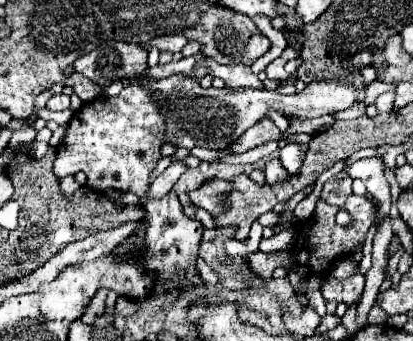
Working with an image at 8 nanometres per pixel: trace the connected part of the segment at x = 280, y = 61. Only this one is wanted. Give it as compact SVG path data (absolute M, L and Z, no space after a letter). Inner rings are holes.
M286 47L284 53L282 53L278 59L274 59L274 61L266 67L268 79L274 79L274 81L286 81L286 79L290 77L290 73L286 73L286 63L288 63L290 59L296 59L296 57L298 57L298 53L296 53L292 47Z

